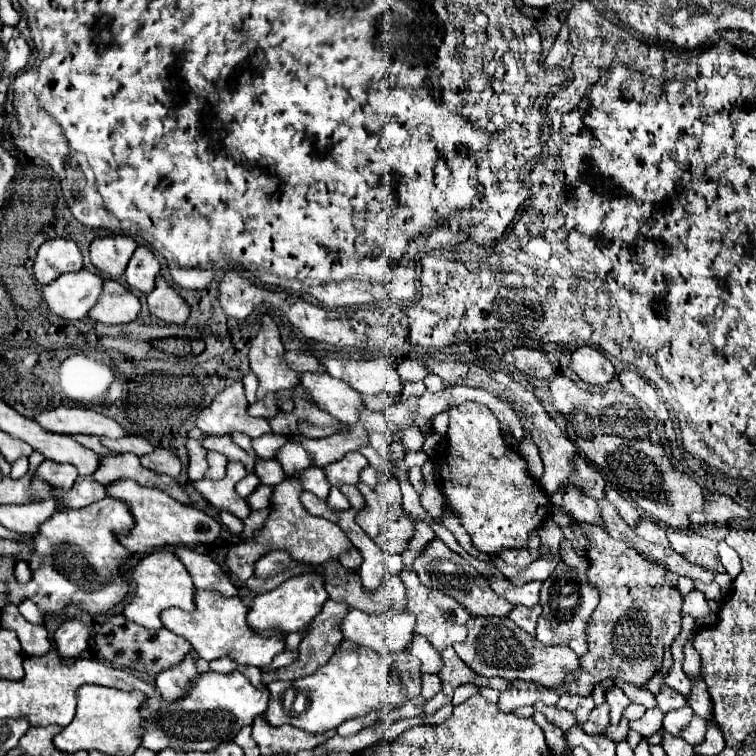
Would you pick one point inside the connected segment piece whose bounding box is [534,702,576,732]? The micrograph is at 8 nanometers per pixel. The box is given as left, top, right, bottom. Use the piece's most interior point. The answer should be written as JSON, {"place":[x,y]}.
{"place":[563,719]}

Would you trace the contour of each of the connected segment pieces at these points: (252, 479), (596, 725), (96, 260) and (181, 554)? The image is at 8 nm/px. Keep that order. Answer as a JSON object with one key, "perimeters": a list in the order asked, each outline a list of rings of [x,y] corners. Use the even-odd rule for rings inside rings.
{"perimeters":[[[[248,473],[248,476],[244,476],[238,484],[236,484],[236,492],[242,496],[242,498],[248,498],[248,494],[252,494],[252,490],[256,490],[260,486],[260,478],[255,473]]],[[[600,704],[600,706],[594,706],[594,710],[590,712],[588,720],[582,724],[582,728],[588,732],[588,734],[602,734],[604,728],[610,724],[608,720],[608,704]]],[[[126,234],[96,238],[90,244],[90,260],[98,268],[98,272],[102,272],[110,278],[120,278],[126,270],[128,260],[132,258],[136,246],[138,246],[136,240]]],[[[176,548],[174,554],[182,560],[198,590],[218,592],[222,596],[238,596],[238,588],[232,584],[230,576],[208,554],[200,554],[190,548]]]]}

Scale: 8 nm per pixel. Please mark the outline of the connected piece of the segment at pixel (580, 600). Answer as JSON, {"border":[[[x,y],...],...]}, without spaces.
{"border":[[[560,562],[554,572],[544,580],[542,592],[540,592],[540,606],[542,614],[536,626],[536,640],[552,646],[552,644],[566,644],[572,648],[578,656],[582,656],[586,648],[586,636],[584,636],[584,626],[588,626],[588,616],[598,604],[598,592],[592,588],[586,580],[586,572],[580,572],[572,566],[566,566]]]}

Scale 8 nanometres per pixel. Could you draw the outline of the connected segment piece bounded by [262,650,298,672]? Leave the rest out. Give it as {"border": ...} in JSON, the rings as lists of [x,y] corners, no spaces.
{"border":[[[286,650],[286,652],[282,652],[282,654],[278,654],[276,658],[274,658],[274,662],[268,666],[268,668],[262,668],[264,672],[266,670],[274,670],[274,668],[280,668],[280,666],[288,666],[288,664],[292,664],[292,662],[296,662],[298,660],[298,650]]]}

